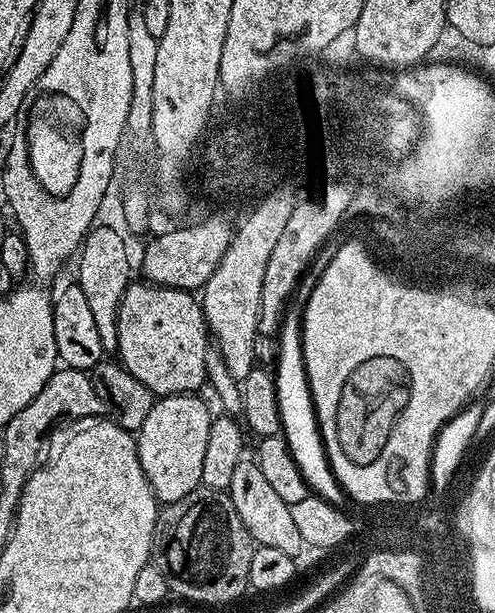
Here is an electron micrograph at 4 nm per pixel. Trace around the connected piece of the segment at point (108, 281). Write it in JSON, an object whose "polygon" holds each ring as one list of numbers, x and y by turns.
{"polygon":[[109,227,92,228,87,234,77,255,79,277,77,283,89,299,89,308,93,310,93,319,97,323,97,332,101,335,104,354,111,355,119,347,119,304,128,285,132,284,131,253,127,250,128,238,110,230]]}

